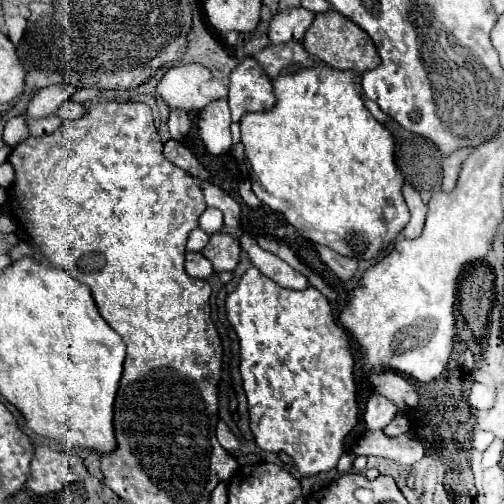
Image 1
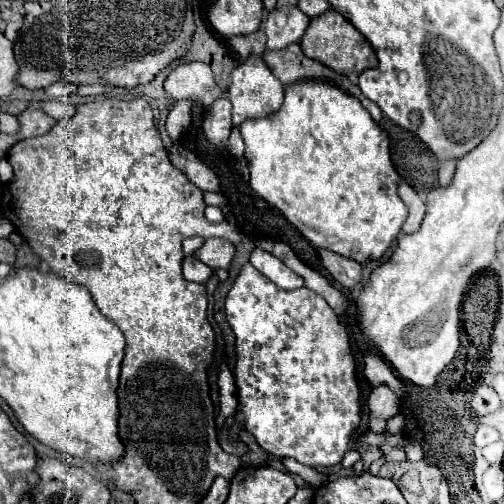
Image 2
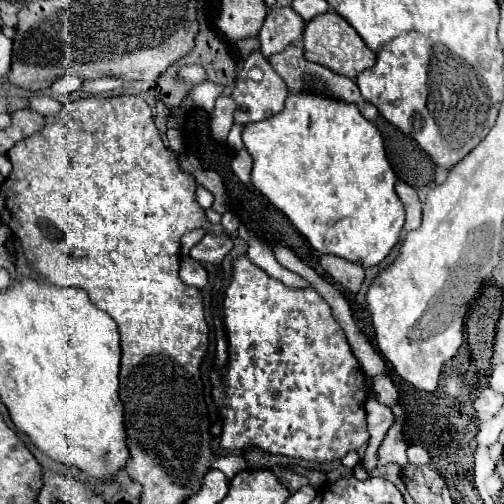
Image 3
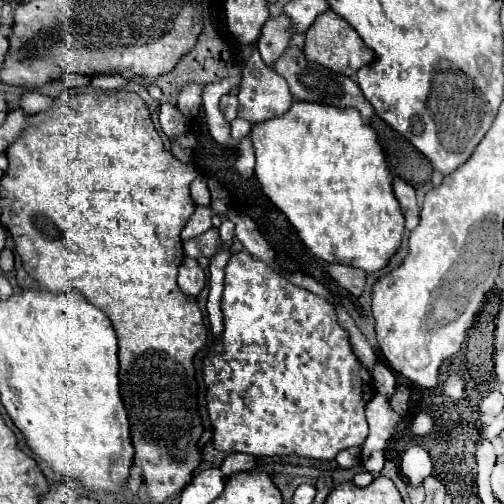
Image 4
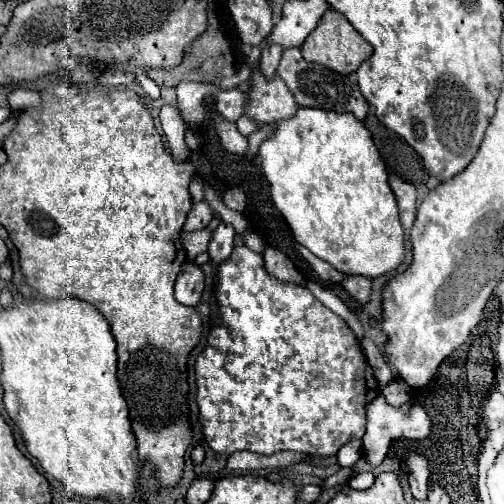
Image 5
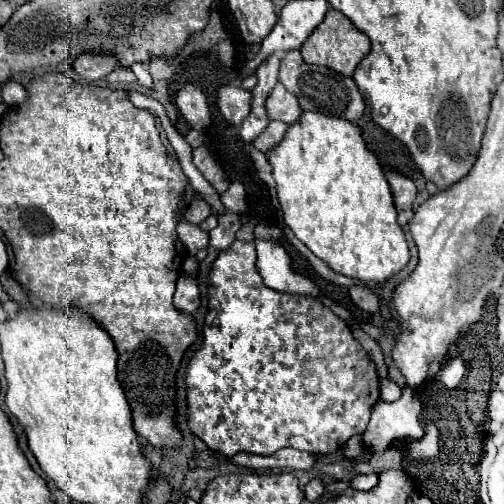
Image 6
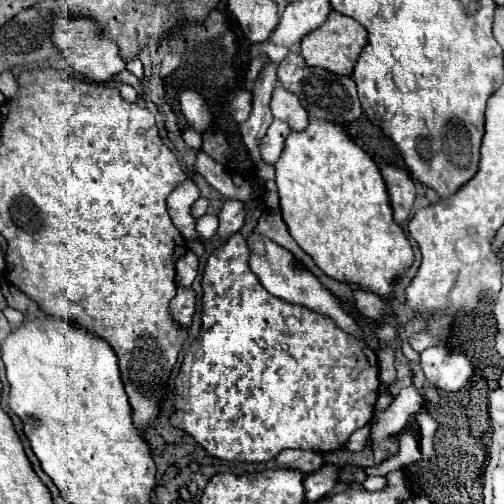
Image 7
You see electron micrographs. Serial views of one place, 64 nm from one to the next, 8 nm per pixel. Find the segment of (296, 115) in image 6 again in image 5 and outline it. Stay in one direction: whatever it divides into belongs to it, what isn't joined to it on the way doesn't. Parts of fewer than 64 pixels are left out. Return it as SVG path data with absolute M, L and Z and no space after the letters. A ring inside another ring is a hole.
M252 46L248 64L254 68L254 74L252 74L252 90L248 92L250 102L246 106L246 116L262 124L292 118L292 114L298 110L292 92L278 76L272 80L264 80L258 70L258 62L260 62L260 46Z

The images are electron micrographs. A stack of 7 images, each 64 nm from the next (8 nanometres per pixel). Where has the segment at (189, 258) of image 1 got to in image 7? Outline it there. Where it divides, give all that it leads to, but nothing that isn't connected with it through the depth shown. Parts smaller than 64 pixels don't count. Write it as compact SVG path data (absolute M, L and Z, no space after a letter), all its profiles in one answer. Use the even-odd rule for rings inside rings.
M178 288L178 294L172 298L170 302L170 314L174 318L174 322L180 328L188 328L192 314L194 314L194 290L192 288Z

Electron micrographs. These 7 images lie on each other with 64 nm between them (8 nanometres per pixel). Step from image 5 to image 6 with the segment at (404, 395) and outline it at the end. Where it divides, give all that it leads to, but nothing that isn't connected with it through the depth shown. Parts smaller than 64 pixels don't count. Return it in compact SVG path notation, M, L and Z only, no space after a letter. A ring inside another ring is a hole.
M389 378L380 380L380 399L386 402L394 402L398 400L402 395L402 390L403 388Z

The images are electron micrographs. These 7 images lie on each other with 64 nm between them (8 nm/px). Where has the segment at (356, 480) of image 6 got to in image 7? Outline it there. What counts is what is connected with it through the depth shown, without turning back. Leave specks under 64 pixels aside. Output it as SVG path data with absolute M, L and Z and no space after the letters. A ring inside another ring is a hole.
M367 476L363 482L363 488L368 491L384 490L386 488L386 478L384 476Z

